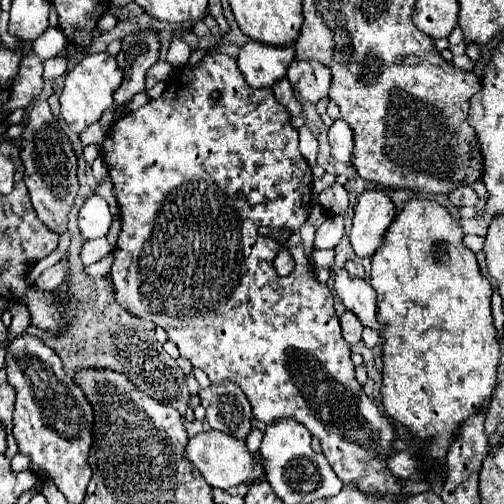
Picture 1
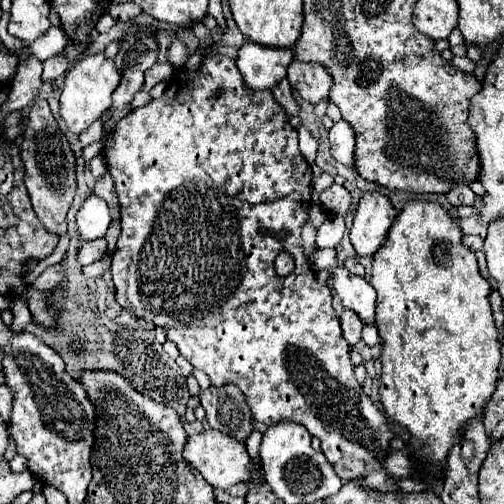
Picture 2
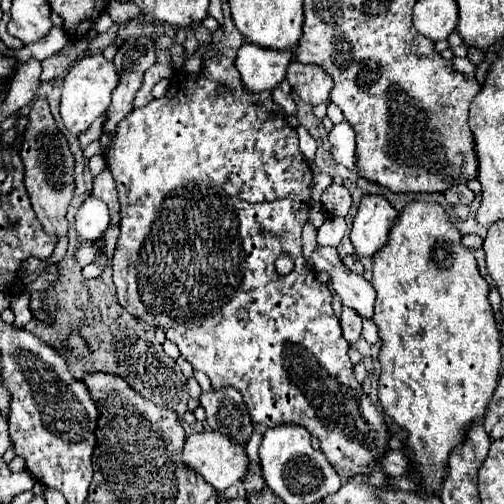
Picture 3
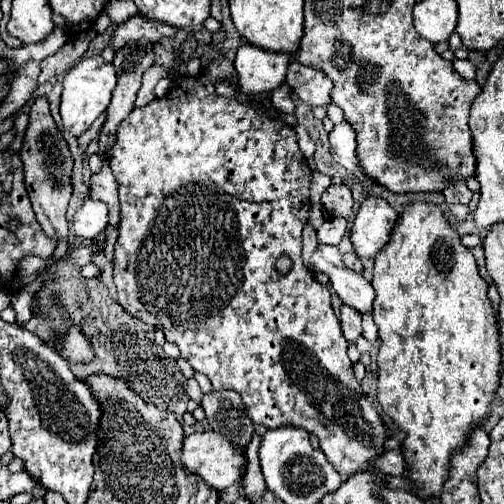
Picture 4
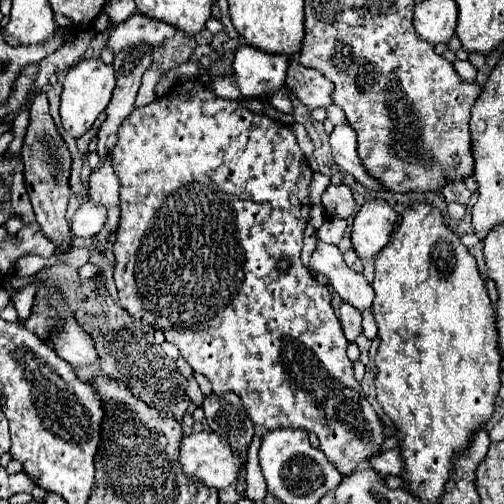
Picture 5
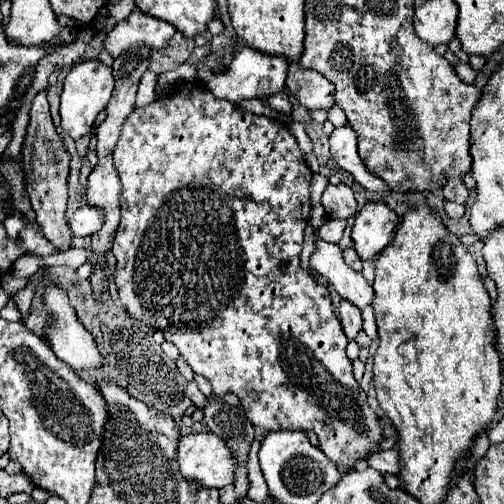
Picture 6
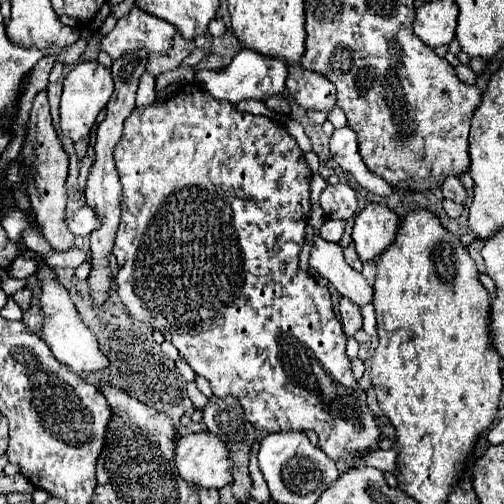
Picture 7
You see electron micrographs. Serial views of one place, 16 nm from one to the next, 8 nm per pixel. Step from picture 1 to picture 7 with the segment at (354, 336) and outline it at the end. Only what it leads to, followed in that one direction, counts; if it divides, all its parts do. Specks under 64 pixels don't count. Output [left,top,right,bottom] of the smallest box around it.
[338,298,362,338]

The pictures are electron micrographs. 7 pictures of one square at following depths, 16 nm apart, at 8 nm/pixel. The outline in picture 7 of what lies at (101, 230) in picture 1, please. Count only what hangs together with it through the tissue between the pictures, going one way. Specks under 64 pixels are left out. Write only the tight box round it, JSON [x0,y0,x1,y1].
[66,206,100,236]

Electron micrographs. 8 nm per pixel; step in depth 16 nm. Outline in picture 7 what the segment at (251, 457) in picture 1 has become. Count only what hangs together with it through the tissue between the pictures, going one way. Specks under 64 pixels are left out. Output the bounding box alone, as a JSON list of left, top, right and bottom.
[176,432,232,488]

